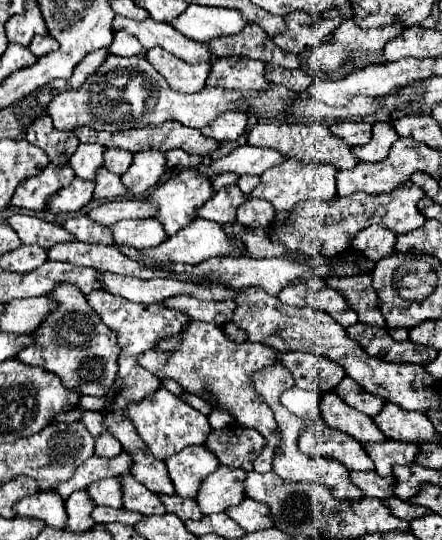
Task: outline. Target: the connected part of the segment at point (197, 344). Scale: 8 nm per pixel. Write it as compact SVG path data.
M191 320L185 332L181 334L181 342L175 350L169 352L149 350L143 352L137 360L143 368L153 372L161 380L173 378L181 384L185 392L207 396L205 400L209 404L213 406L217 404L219 408L225 408L239 426L257 430L267 440L267 444L256 458L254 469L261 473L272 471L274 453L277 446L281 444L281 432L277 428L271 408L265 404L265 400L261 400L261 396L257 396L251 376L261 368L269 368L277 362L277 352L273 348L267 348L263 344L247 344L247 342L233 344L225 336L221 326Z

